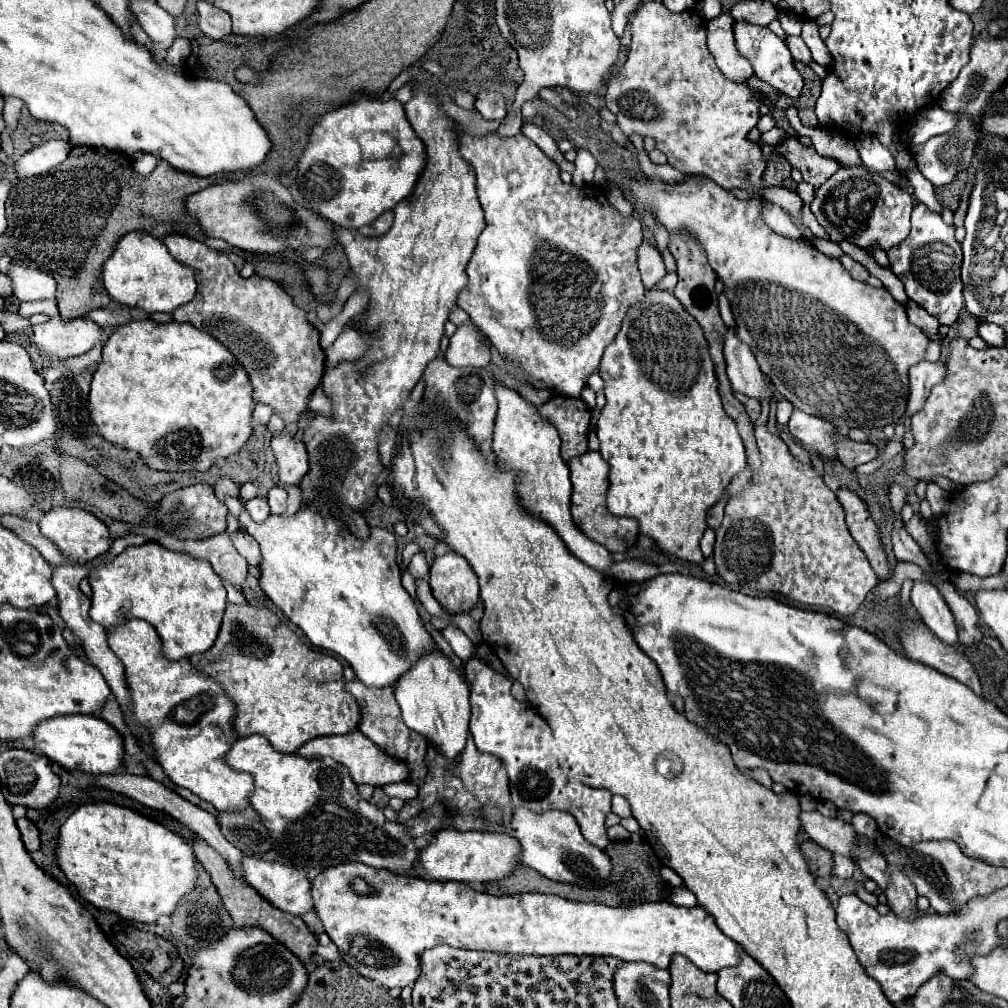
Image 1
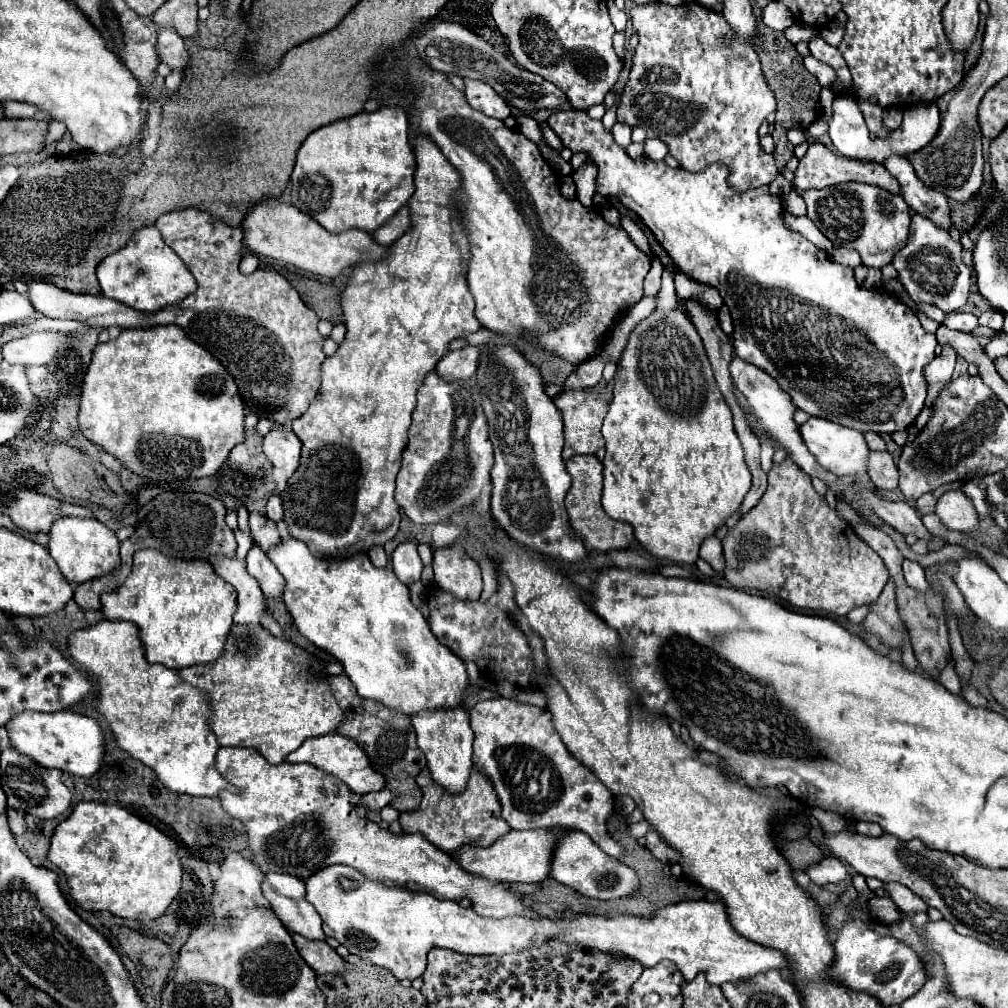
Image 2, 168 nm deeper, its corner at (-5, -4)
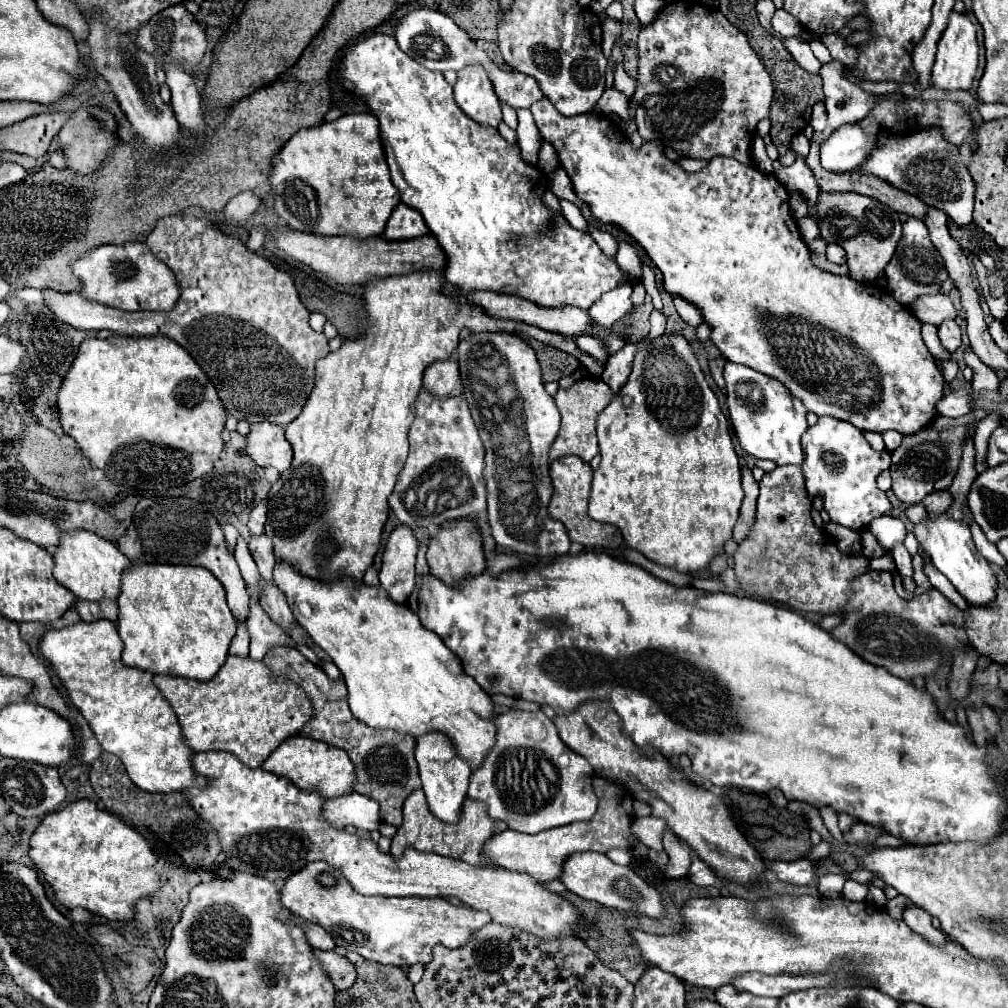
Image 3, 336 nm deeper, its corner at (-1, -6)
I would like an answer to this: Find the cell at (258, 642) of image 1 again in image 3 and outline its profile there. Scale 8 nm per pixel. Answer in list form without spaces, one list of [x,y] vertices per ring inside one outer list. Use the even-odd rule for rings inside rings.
[[[228,655],[222,669],[210,681],[192,681],[156,675],[154,685],[172,705],[186,745],[198,751],[228,751],[248,767],[260,767],[264,759],[290,735],[296,735],[312,717],[306,693],[290,679],[274,677],[262,661]]]

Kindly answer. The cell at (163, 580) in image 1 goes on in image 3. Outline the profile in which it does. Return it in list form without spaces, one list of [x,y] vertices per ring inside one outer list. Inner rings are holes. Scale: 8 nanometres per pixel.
[[[132,563],[122,575],[122,591],[118,597],[118,633],[124,641],[122,663],[150,671],[154,675],[178,675],[196,681],[210,681],[224,665],[232,637],[236,635],[236,619],[226,607],[224,587],[204,567]]]

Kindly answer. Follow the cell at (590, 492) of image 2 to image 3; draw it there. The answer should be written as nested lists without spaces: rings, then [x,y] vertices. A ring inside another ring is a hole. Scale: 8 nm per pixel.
[[[562,457],[550,463],[550,477],[554,485],[554,495],[548,505],[548,513],[552,519],[564,523],[570,541],[580,543],[584,547],[606,547],[606,549],[618,549],[622,545],[622,535],[614,525],[600,523],[590,519],[588,515],[588,495],[592,485],[592,469],[588,463],[584,463],[578,457]]]

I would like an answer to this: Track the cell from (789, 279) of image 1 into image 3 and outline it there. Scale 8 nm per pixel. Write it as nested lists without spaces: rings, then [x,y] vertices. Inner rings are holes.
[[[540,99],[538,103],[532,103],[530,113],[534,115],[534,121],[538,123],[538,131],[540,131],[542,139],[554,145],[554,149],[558,153],[560,167],[566,169],[576,197],[590,207],[594,221],[620,227],[624,233],[628,233],[648,253],[652,263],[662,273],[664,291],[670,293],[670,295],[682,297],[688,303],[692,303],[694,307],[698,307],[704,323],[712,329],[710,341],[720,349],[720,353],[728,361],[746,365],[746,367],[750,367],[758,373],[764,373],[768,377],[778,379],[780,383],[784,383],[788,387],[788,391],[792,395],[796,395],[806,405],[808,411],[816,413],[818,417],[828,415],[828,417],[836,417],[836,419],[842,419],[842,421],[850,421],[860,431],[884,433],[888,429],[894,429],[902,435],[914,435],[920,429],[930,427],[930,423],[938,415],[936,403],[942,399],[946,383],[944,383],[944,377],[942,377],[938,365],[934,363],[934,357],[930,355],[928,347],[922,341],[922,335],[920,335],[922,323],[910,313],[908,307],[902,307],[902,303],[894,303],[894,299],[890,299],[890,293],[886,289],[882,289],[878,285],[854,283],[854,279],[850,279],[850,277],[832,275],[832,273],[826,273],[826,271],[814,267],[812,261],[810,261],[810,251],[808,251],[806,243],[802,241],[796,219],[794,219],[794,215],[790,213],[790,207],[788,207],[790,193],[782,183],[778,183],[778,179],[774,175],[762,173],[754,167],[746,167],[744,163],[738,163],[734,159],[726,159],[726,157],[714,157],[706,169],[696,171],[696,173],[688,173],[676,161],[670,161],[664,155],[664,147],[660,143],[648,141],[636,151],[626,137],[618,135],[618,127],[612,123],[612,119],[608,115],[586,113],[586,115],[578,115],[578,117],[564,117],[556,111],[556,107],[548,99]]]

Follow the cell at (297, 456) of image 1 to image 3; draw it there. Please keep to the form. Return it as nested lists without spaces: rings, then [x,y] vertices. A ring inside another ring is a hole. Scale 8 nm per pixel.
[[[264,421],[250,425],[246,453],[258,467],[274,467],[280,473],[292,463],[292,447],[284,437],[284,427]]]

